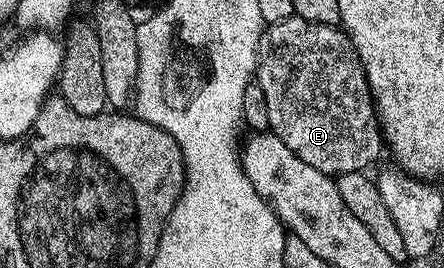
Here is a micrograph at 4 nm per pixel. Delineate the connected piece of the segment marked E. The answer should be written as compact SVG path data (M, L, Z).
M296 17L268 24L262 30L257 42L255 82L263 89L263 97L267 97L269 131L272 134L278 135L283 141L283 145L287 145L287 149L291 149L291 153L295 153L300 159L307 161L307 165L311 165L311 169L319 169L324 175L336 177L343 173L365 171L380 157L381 151L383 155L381 125L377 121L377 108L373 105L373 94L369 92L369 82L365 76L363 65L359 61L359 53L355 49L355 45L349 40L348 35L345 34L340 26L328 27L327 25L319 25L318 23L312 23L306 19L298 19Z

